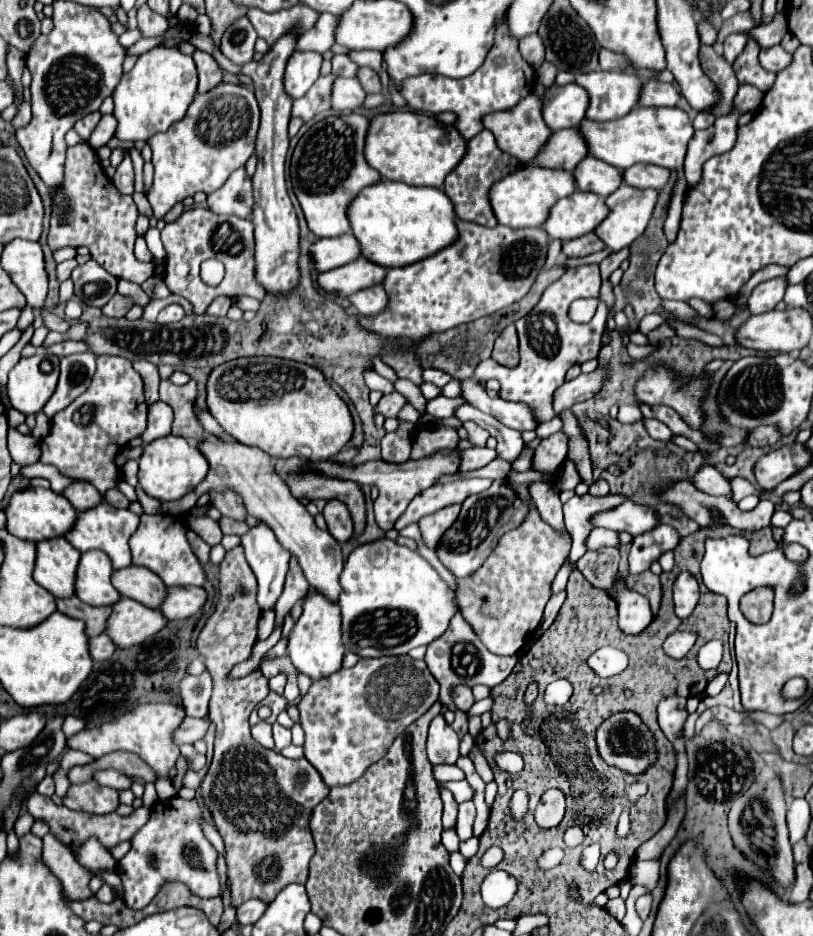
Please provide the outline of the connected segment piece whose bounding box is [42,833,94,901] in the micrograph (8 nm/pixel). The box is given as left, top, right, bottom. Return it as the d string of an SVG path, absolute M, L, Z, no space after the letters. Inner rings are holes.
M52 833L44 835L44 861L48 863L50 870L62 881L68 897L72 901L92 897L89 882L92 878L90 872L80 867L64 843L60 843Z

